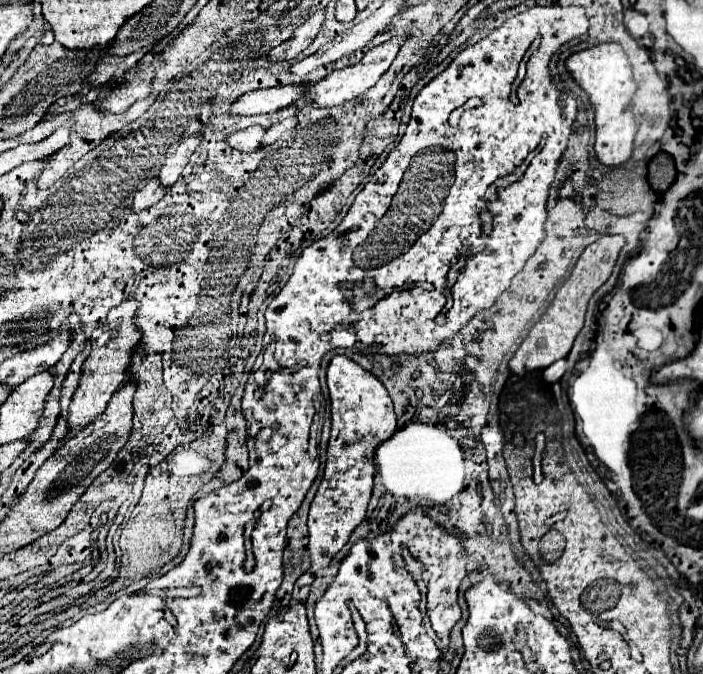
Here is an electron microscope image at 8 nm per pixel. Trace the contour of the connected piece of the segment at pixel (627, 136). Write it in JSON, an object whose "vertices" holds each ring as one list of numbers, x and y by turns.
{"vertices":[[604,42,592,48,586,48,582,52,572,54,566,60,566,66,572,74,572,78,586,90,590,96,590,102,596,112,596,156,606,166,620,166,632,156,634,148,634,136,636,136,636,120,630,110,630,100,634,92,638,90,630,60,624,52,624,48,616,42]]}

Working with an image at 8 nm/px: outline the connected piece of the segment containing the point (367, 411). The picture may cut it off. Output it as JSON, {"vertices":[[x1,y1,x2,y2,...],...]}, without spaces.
{"vertices":[[334,356,328,366,326,378,332,402,332,434,328,442,328,462,324,470,324,480,320,482,308,516,308,552,312,568,310,572,298,578,298,582,304,584,314,582,314,570,326,568,330,560,348,542,352,530,364,520,366,506,372,496,376,448,396,432,396,414,392,408,392,398,376,376,372,376,346,356]]}

